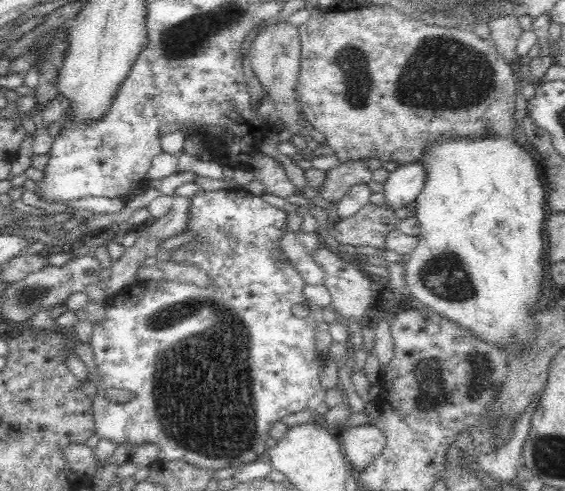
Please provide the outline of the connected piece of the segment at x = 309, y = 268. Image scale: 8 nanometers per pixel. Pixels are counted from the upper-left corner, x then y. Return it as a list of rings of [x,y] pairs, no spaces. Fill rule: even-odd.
[[[315,231],[308,236],[295,236],[293,232],[287,232],[280,239],[280,246],[287,255],[289,262],[304,278],[306,284],[324,284],[324,272],[311,256],[311,251],[324,245],[318,233]]]

